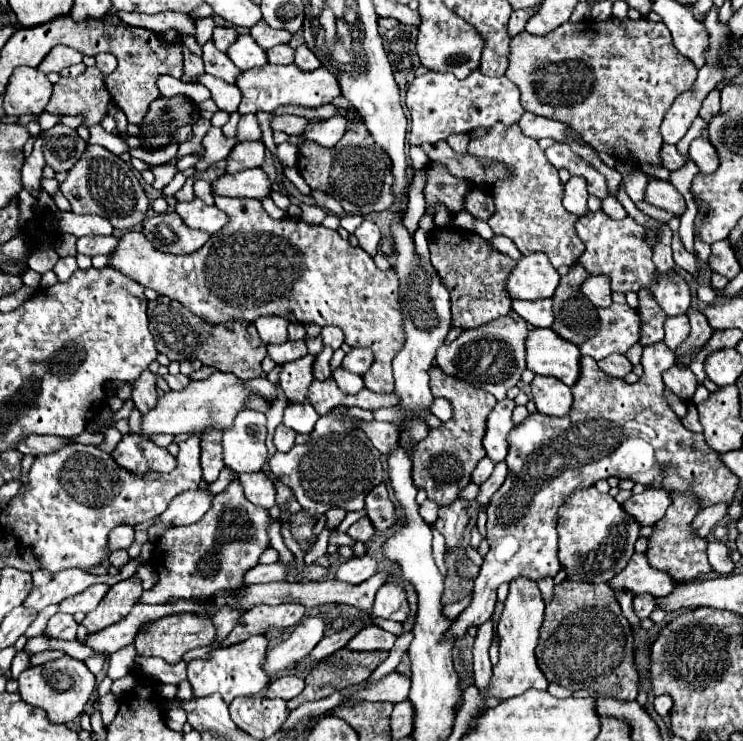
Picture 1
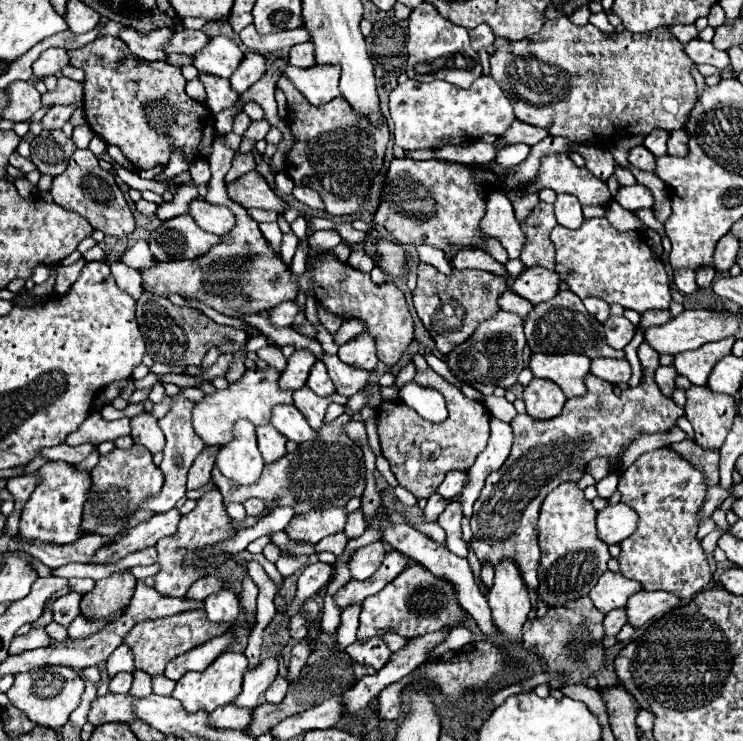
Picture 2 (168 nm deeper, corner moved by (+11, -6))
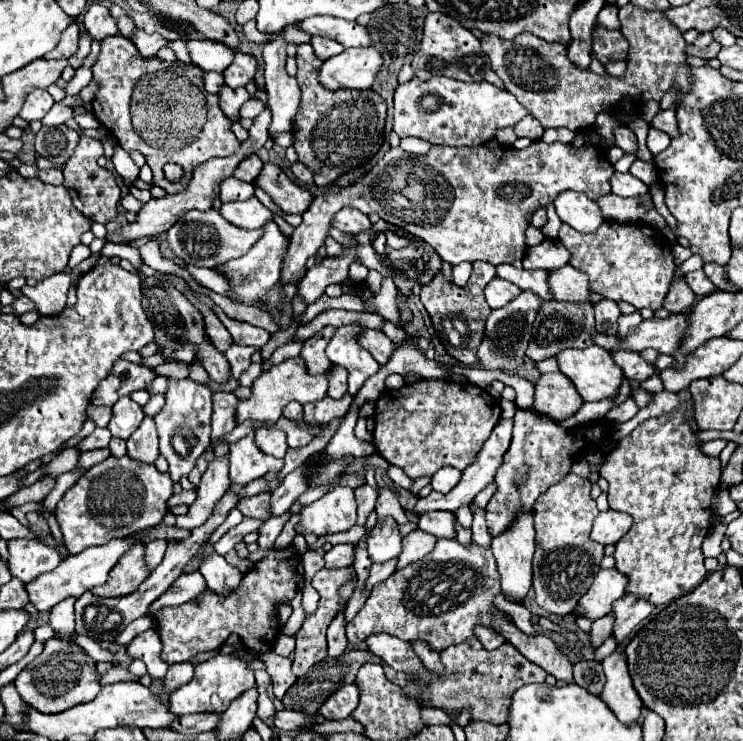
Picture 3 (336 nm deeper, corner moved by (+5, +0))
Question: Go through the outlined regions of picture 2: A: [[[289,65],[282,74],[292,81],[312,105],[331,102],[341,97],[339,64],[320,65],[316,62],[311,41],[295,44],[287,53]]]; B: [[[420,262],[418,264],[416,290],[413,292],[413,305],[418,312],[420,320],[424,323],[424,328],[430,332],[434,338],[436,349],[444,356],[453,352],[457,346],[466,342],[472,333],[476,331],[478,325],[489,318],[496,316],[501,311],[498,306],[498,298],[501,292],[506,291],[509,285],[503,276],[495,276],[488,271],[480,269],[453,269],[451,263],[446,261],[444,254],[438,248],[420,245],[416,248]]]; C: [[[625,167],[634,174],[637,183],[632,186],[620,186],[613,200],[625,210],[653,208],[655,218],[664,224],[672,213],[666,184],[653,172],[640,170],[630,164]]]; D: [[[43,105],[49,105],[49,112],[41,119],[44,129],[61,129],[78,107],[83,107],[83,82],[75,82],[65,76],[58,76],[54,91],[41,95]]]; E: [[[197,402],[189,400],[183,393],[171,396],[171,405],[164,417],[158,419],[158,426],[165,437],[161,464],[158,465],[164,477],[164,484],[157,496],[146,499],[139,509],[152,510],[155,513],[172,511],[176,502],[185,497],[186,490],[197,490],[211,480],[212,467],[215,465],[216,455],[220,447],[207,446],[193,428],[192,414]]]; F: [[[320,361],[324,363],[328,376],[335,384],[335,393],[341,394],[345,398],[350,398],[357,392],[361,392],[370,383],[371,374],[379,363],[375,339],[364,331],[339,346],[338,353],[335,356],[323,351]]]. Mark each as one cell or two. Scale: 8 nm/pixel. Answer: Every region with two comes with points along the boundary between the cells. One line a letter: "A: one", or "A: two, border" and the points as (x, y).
A: two, border (316, 63), (309, 67), (289, 65)
B: two, border (420, 261), (429, 263), (446, 275), (449, 275), (453, 269)
C: two, border (637, 183), (641, 183), (649, 189), (653, 198), (653, 207)
D: two, border (51, 106), (57, 104), (75, 104), (79, 106)
E: two, border (206, 445), (188, 468), (186, 475), (187, 489)
F: two, border (337, 354), (344, 362), (357, 367), (364, 367), (371, 372)

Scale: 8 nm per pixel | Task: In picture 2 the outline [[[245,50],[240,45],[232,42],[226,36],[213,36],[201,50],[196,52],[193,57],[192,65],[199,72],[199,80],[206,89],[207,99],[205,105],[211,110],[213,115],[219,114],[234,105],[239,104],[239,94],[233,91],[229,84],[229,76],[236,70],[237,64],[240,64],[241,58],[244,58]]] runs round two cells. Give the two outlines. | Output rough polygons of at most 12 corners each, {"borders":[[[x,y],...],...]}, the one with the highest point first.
{"borders":[[[213,36],[193,57],[201,75],[229,79],[245,50]],[[201,74],[213,115],[239,104],[229,79]]]}

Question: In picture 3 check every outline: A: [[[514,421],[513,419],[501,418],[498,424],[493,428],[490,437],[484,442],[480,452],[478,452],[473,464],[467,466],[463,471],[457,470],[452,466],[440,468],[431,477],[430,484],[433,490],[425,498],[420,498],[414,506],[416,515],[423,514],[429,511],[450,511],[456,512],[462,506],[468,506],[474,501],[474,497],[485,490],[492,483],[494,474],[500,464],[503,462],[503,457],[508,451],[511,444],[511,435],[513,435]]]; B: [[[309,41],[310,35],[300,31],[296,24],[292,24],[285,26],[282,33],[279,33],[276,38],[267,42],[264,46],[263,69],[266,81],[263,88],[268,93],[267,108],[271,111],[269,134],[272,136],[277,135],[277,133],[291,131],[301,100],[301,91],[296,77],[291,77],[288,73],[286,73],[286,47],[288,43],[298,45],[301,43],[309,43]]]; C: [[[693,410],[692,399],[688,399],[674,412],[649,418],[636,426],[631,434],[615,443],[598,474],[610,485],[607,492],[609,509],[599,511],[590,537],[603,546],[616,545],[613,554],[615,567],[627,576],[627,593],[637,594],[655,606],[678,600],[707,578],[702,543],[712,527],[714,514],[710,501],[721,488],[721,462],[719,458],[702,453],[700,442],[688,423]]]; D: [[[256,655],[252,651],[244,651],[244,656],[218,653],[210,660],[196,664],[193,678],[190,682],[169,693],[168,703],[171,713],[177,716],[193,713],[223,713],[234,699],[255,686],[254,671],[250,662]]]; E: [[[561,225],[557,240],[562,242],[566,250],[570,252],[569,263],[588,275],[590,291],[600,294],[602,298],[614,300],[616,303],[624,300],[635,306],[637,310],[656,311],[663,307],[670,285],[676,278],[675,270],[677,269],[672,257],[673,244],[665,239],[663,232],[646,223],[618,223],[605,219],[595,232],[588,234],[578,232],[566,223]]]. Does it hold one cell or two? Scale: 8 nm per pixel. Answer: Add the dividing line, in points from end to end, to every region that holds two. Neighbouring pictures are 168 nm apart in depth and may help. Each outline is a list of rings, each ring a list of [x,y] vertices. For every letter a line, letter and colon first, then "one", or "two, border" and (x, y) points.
A: two, border (462, 471), (458, 481), (445, 493), (433, 489)
B: one
C: two, border (609, 509), (624, 511), (632, 519), (631, 525), (617, 540), (616, 544)
D: one
E: one

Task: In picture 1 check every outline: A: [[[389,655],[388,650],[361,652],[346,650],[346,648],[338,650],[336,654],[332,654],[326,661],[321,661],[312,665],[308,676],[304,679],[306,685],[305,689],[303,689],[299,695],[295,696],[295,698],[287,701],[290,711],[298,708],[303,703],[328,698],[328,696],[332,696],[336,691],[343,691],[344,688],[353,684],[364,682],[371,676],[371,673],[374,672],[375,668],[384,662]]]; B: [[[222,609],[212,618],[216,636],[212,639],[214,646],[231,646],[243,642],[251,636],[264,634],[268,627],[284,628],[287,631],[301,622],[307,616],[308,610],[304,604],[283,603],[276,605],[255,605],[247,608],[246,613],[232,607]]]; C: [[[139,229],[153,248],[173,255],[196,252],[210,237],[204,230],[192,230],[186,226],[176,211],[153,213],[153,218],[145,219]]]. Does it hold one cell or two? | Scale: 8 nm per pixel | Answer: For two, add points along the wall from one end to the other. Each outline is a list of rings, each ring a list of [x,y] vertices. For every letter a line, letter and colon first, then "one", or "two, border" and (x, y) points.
A: one
B: two, border (242, 613), (238, 617), (234, 628), (221, 645)
C: one

